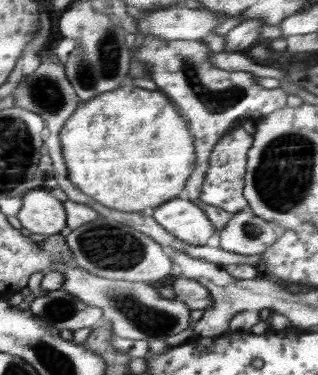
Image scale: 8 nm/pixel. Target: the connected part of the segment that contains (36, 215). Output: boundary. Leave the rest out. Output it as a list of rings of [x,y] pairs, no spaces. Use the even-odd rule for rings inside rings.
[[[35,189],[24,195],[16,217],[24,229],[52,236],[66,227],[66,214],[66,206],[52,197],[49,189]]]

